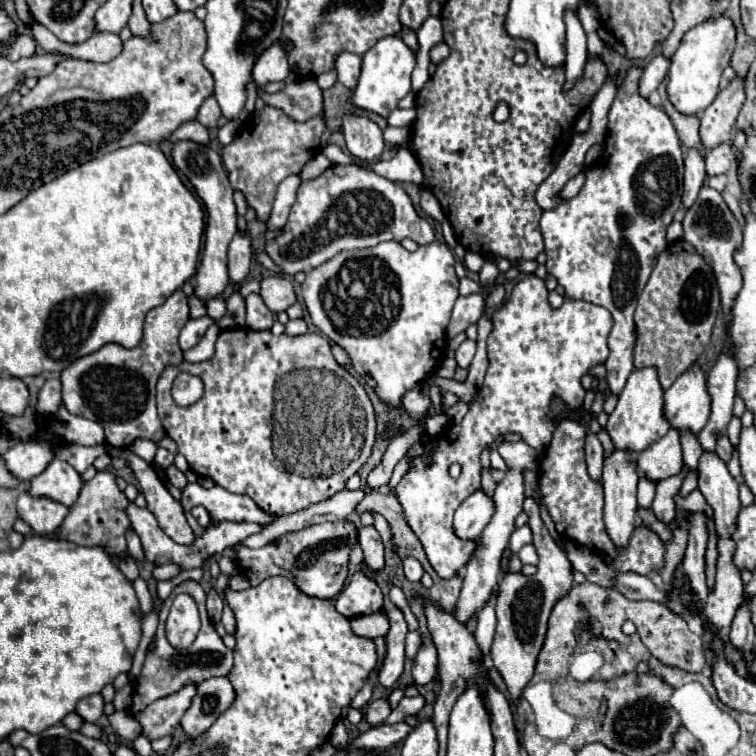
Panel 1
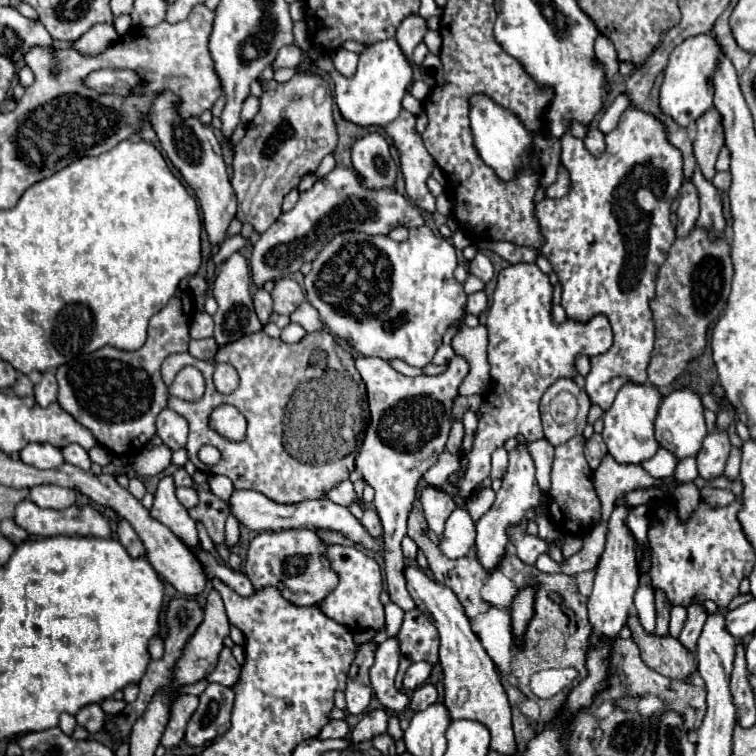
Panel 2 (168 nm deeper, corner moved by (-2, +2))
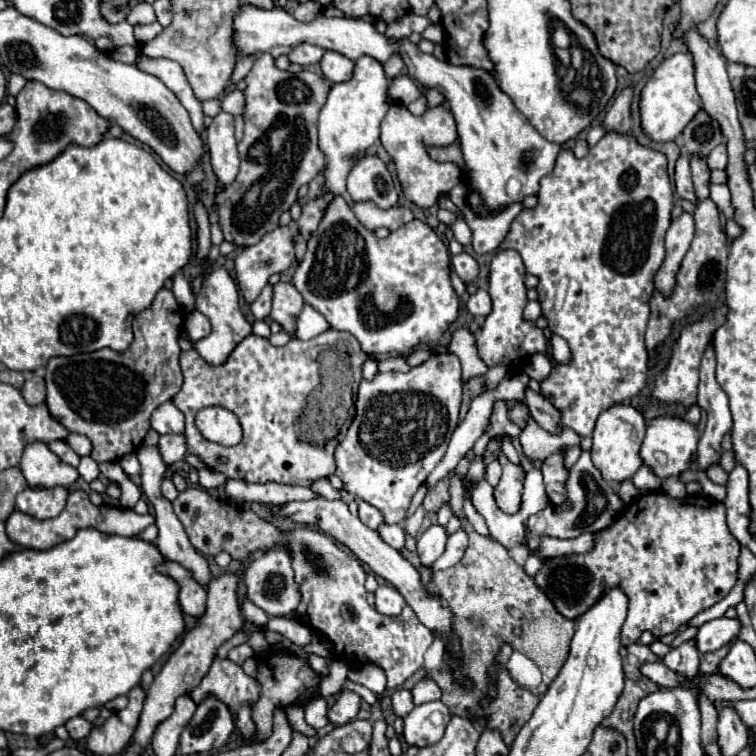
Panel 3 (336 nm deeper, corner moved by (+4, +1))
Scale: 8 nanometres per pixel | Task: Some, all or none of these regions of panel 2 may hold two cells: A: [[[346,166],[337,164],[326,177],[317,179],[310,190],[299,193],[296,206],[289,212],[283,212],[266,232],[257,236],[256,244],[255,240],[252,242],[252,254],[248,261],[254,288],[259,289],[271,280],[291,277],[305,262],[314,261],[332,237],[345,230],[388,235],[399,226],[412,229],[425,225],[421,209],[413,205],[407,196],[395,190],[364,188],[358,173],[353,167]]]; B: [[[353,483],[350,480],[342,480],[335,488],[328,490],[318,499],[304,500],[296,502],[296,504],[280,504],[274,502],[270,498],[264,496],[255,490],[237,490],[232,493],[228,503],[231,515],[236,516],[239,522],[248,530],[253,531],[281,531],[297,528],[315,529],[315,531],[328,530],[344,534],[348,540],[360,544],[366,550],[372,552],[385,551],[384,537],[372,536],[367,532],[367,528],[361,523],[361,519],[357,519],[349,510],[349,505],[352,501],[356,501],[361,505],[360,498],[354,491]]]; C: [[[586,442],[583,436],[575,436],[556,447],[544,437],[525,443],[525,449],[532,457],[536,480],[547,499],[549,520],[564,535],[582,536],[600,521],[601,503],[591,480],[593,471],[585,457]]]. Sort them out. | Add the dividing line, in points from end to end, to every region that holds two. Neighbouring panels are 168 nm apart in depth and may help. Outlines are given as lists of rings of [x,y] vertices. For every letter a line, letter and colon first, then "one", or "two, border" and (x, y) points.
A: one
B: two, border (321, 498), (327, 498), (348, 507)
C: two, border (555, 447), (550, 468), (550, 485), (545, 496)

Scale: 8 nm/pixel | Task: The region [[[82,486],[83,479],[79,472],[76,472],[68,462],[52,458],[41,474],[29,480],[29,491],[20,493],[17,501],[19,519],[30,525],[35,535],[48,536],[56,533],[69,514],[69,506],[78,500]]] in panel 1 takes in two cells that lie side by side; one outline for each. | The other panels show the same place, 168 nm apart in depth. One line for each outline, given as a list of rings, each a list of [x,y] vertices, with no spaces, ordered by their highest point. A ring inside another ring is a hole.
[[[52,458],[41,474],[29,480],[29,491],[32,496],[47,496],[66,507],[72,506],[78,500],[82,486],[81,474],[68,462],[59,458]]]
[[[30,491],[21,492],[17,501],[19,519],[30,525],[35,535],[48,536],[56,533],[69,507],[47,496],[32,496]]]

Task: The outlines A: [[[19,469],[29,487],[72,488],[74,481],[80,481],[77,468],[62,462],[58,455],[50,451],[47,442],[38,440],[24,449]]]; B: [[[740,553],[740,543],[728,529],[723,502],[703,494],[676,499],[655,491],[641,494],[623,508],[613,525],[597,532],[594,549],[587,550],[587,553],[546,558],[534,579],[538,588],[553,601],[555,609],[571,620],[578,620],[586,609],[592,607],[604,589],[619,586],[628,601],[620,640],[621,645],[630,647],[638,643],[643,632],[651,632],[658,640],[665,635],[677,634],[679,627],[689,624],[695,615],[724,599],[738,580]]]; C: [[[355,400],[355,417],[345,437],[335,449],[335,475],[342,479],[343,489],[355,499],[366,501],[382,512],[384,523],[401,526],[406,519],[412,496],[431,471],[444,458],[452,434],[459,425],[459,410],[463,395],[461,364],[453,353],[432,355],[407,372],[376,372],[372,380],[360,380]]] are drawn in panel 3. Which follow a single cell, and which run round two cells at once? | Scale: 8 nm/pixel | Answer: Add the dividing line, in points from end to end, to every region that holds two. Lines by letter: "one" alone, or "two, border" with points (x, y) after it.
A: one
B: one
C: one

